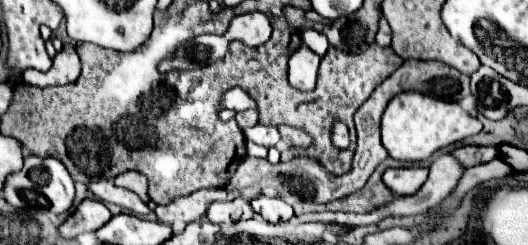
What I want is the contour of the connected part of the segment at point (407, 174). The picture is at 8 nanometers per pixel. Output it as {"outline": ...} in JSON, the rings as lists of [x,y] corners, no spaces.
{"outline":[[[414,166],[414,168],[388,168],[382,174],[382,182],[394,194],[408,196],[408,194],[414,194],[424,184],[426,176],[428,176],[428,168],[422,168],[422,166]]]}

